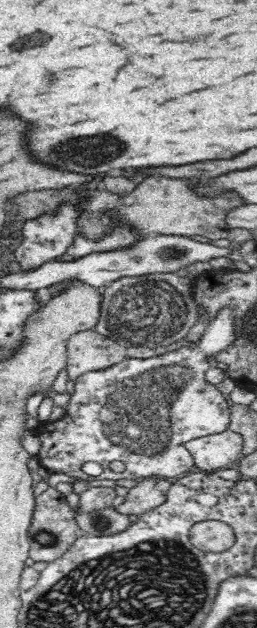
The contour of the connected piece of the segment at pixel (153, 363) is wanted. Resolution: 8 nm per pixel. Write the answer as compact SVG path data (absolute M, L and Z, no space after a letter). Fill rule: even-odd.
M226 306L226 308L220 308L220 310L218 310L218 316L210 322L209 326L203 332L201 339L193 343L191 347L180 347L175 351L156 355L147 359L126 357L122 362L113 364L114 366L110 366L110 368L106 368L106 370L86 372L83 376L78 377L75 380L74 393L71 395L68 405L65 408L66 412L64 416L57 421L40 422L33 430L42 443L37 454L39 464L49 472L58 472L58 474L62 472L62 474L68 474L68 476L74 476L74 478L85 481L94 479L82 471L82 466L84 466L86 462L98 462L98 464L102 466L103 472L96 477L98 480L122 480L122 478L128 478L128 480L143 480L150 477L176 477L180 476L180 474L184 474L184 472L190 472L190 468L194 468L195 461L193 460L191 453L185 448L185 444L188 443L189 440L200 438L201 436L218 434L229 428L230 402L227 397L216 389L215 385L212 385L205 380L205 373L206 370L210 368L206 362L206 358L212 357L216 353L227 349L234 342L234 339L235 320L233 317L233 310L231 310L229 306ZM114 460L124 462L125 470L123 472L114 472L110 469L109 464L110 462L114 462Z

